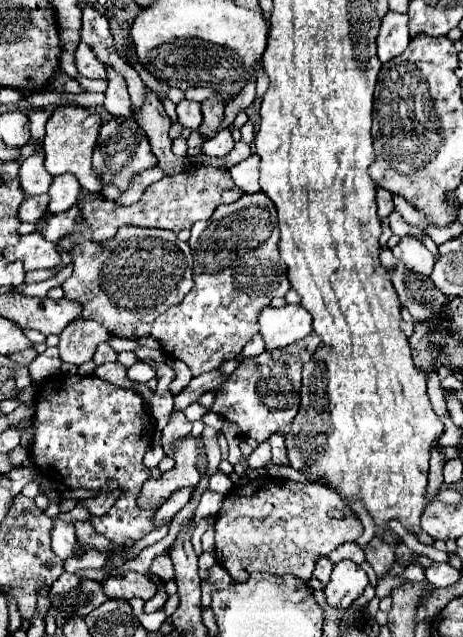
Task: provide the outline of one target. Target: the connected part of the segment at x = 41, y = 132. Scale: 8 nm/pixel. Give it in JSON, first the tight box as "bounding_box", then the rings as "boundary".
{"bounding_box":[27,108,51,154],"boundary":[[[29,108],[27,116],[31,120],[31,136],[37,140],[35,152],[41,154],[43,152],[43,138],[45,138],[45,122],[47,122],[47,118],[51,114],[47,110],[33,110],[33,108]]]}

